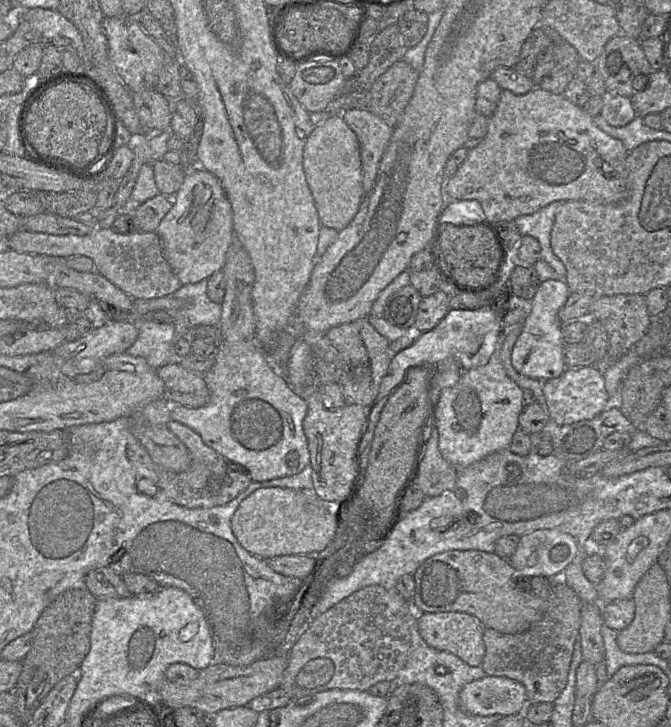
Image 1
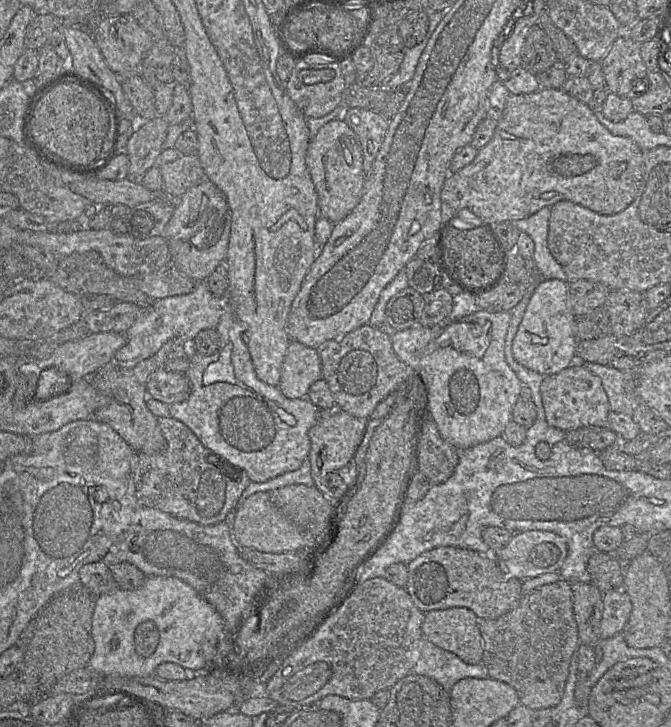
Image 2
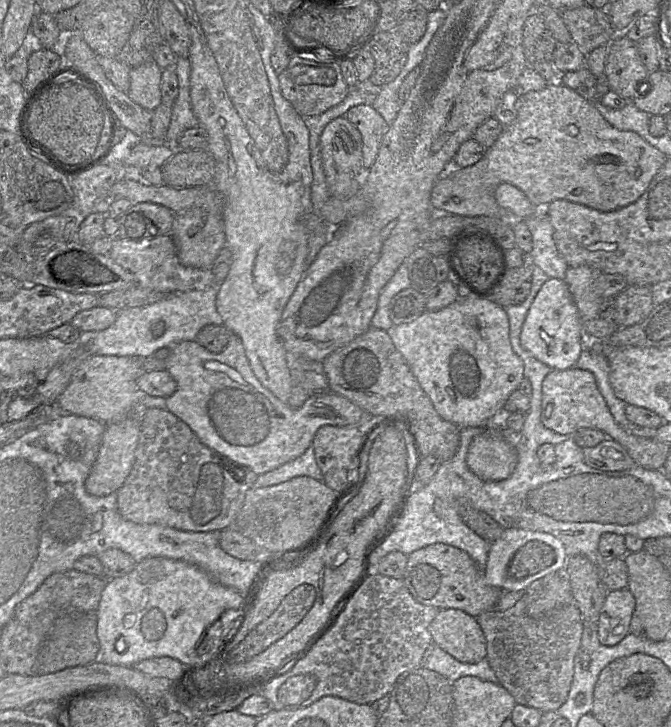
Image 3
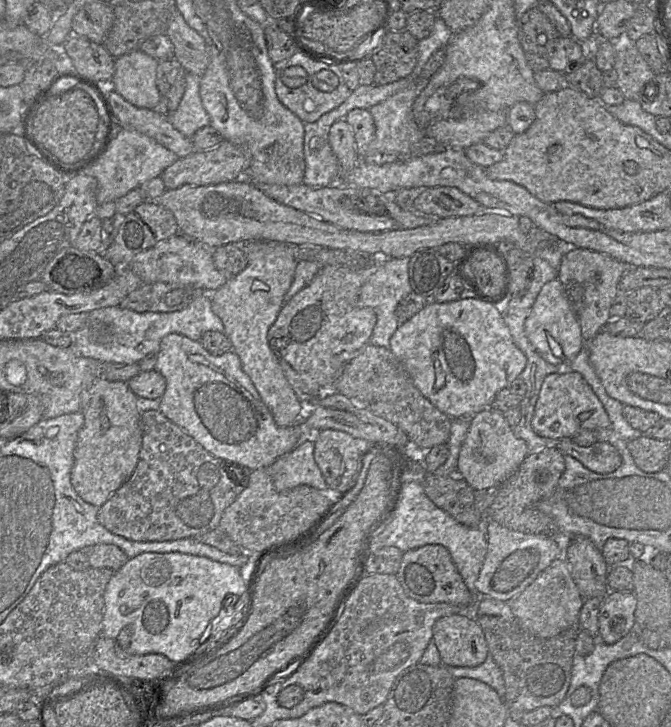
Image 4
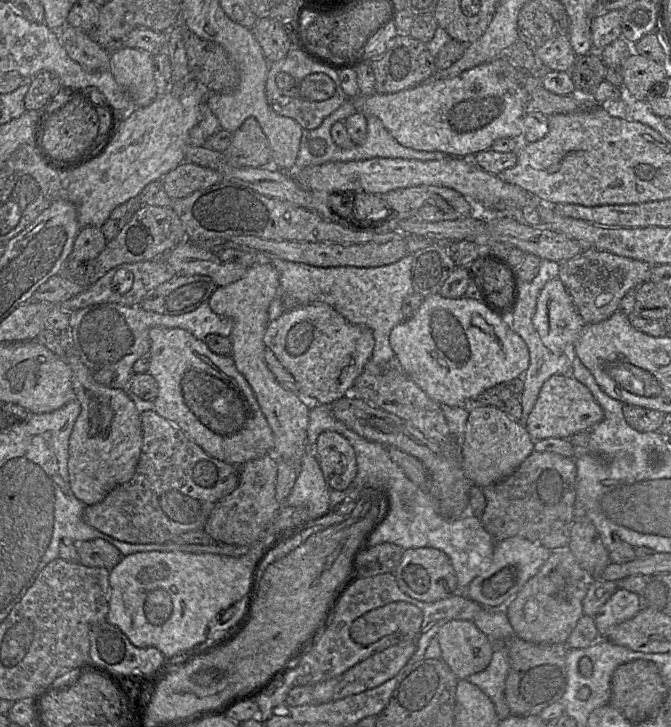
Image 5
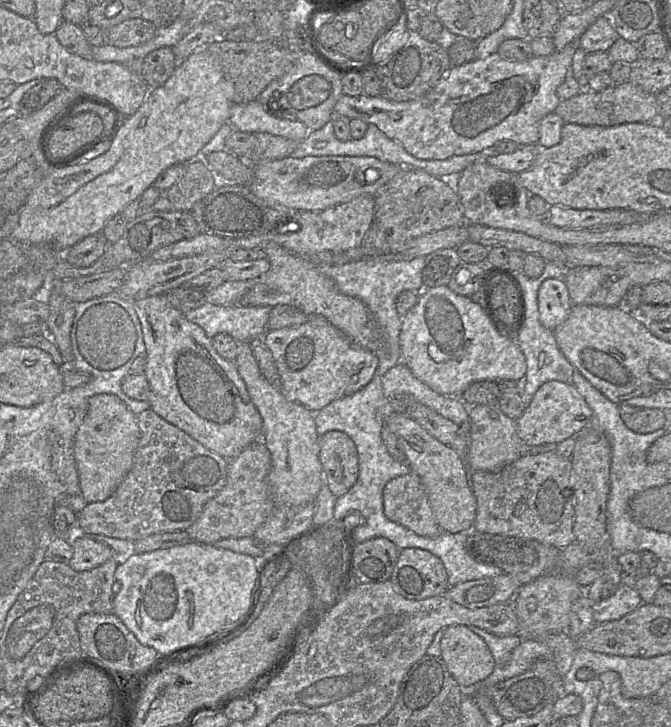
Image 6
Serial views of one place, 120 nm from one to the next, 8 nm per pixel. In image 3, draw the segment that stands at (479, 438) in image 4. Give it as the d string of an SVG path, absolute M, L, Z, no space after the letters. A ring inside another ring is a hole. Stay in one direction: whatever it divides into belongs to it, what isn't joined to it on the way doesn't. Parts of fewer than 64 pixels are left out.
M485 427L484 431L471 441L466 463L469 469L484 481L501 481L508 478L517 464L516 449L502 436L500 427Z

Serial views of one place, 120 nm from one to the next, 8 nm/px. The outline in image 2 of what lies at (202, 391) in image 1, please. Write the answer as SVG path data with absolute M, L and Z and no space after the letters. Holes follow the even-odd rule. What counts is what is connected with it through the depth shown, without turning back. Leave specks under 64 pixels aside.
M159 368L147 380L148 397L153 397L168 405L186 400L191 391L185 373Z

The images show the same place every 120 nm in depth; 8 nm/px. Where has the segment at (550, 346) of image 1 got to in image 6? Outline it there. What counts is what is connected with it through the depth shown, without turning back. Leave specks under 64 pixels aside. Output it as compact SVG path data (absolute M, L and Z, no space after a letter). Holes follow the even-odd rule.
M548 278L538 292L540 322L554 331L568 318L573 303L564 279Z

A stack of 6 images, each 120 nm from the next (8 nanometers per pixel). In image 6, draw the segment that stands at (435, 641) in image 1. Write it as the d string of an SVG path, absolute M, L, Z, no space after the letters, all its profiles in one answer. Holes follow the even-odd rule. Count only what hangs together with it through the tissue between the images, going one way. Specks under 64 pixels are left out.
M465 625L446 627L440 650L449 673L463 690L479 685L496 665L484 640Z

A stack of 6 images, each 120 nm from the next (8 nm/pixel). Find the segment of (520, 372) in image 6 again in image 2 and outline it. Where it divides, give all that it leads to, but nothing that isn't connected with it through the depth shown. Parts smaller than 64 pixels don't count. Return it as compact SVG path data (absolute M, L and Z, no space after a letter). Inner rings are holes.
M480 310L453 322L445 321L444 323L439 323L434 326L424 326L421 324L413 325L410 328L397 331L393 336L391 336L392 347L396 355L415 372L416 376L420 378L422 384L424 384L426 388L426 396L429 401L429 416L431 416L437 424L440 435L457 449L469 448L502 435L506 425L512 420L512 410L520 398L522 383L508 365L504 354L505 339L510 319L510 311L488 312L486 310Z

